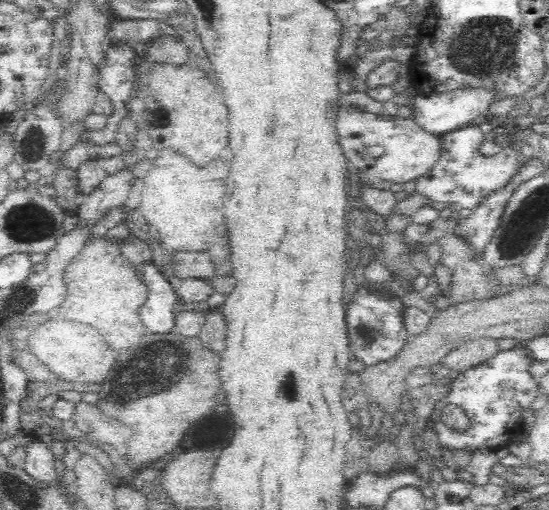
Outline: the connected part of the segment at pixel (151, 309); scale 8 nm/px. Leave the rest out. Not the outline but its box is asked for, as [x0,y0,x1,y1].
[131,261,177,334]

